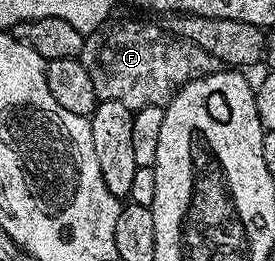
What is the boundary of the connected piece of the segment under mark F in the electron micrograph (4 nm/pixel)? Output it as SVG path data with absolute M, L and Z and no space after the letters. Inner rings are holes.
M117 19L106 22L96 31L87 34L83 38L78 58L84 69L88 71L93 90L96 91L99 100L121 103L133 113L148 106L165 108L174 94L187 82L219 72L222 67L220 61L191 41L175 37L156 25L142 25L138 21L117 21Z

